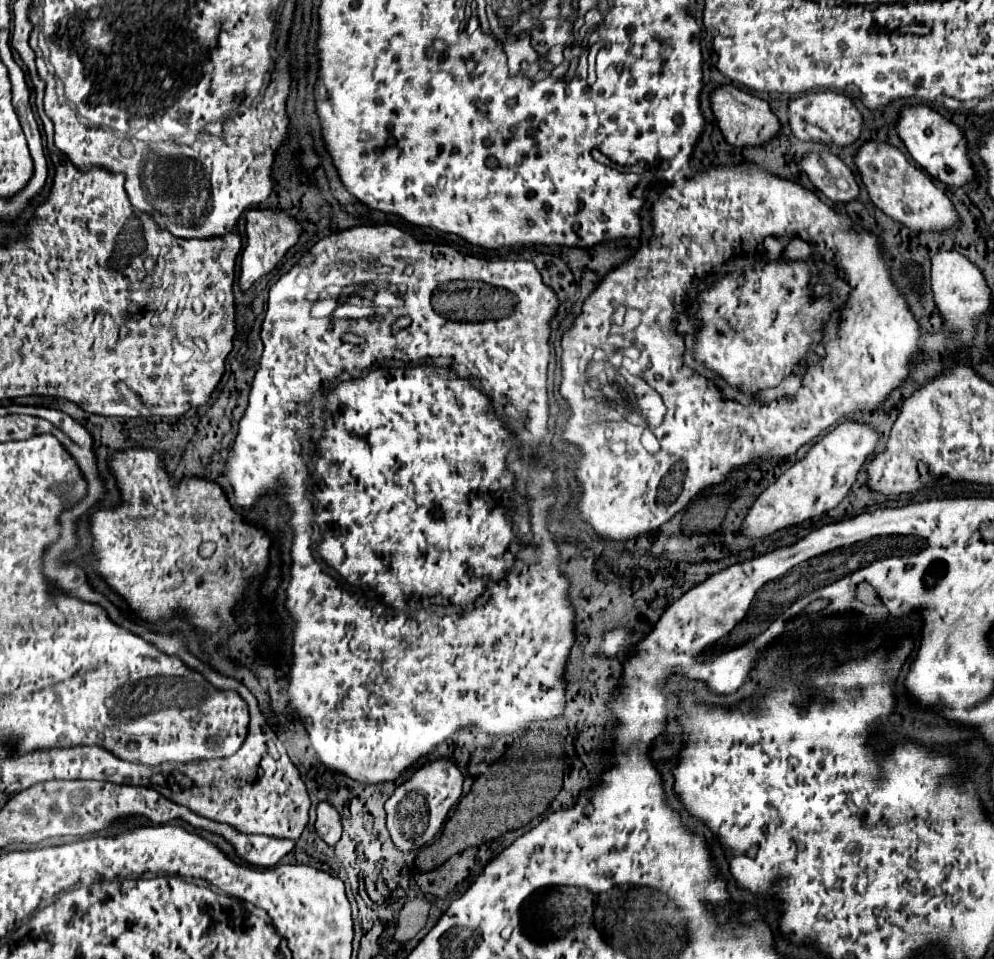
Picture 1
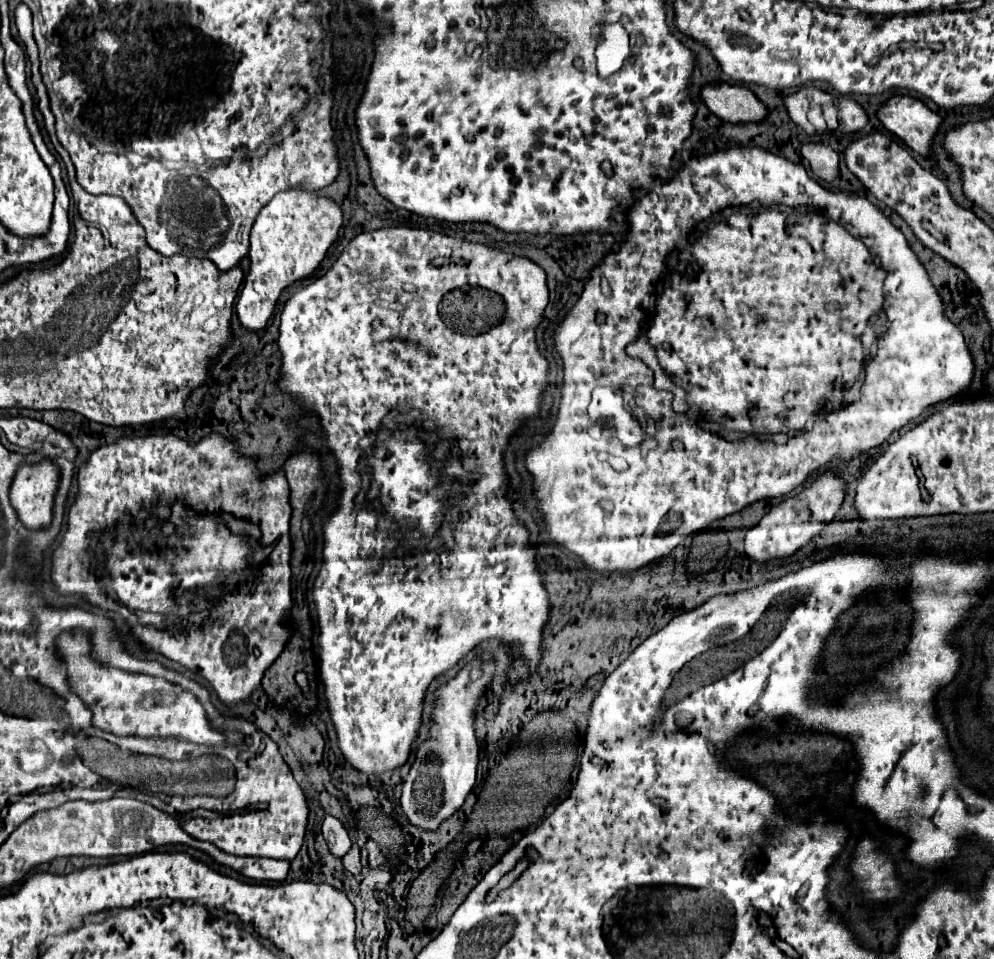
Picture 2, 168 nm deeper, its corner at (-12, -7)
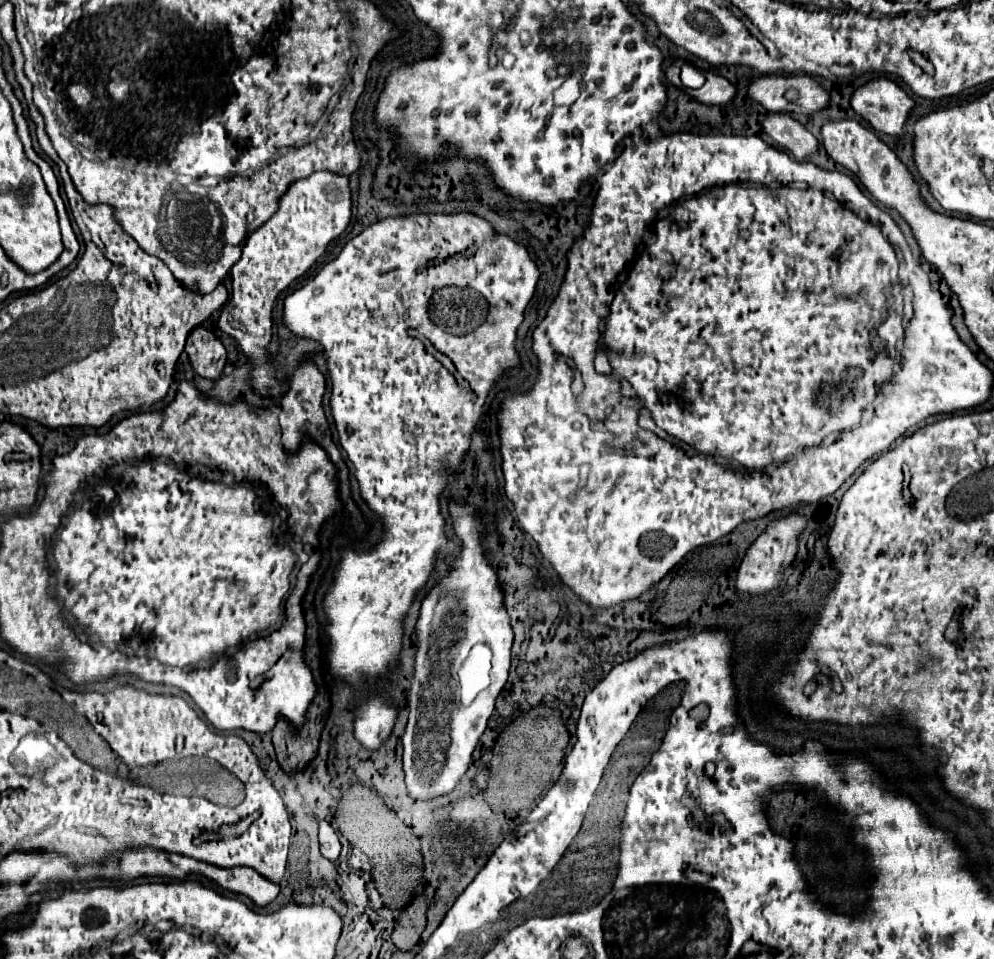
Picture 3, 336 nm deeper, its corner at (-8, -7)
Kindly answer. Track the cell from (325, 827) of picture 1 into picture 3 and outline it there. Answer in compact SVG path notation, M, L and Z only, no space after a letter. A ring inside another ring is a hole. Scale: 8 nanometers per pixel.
M320 822L320 852L334 862L340 856L340 850L342 844L338 840L336 830L330 826L330 822Z

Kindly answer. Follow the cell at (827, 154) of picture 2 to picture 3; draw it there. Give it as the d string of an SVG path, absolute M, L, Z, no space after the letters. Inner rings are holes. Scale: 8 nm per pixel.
M770 114L764 120L764 130L770 138L774 138L780 146L790 150L796 160L804 162L812 154L818 152L818 140L794 118L786 114Z

